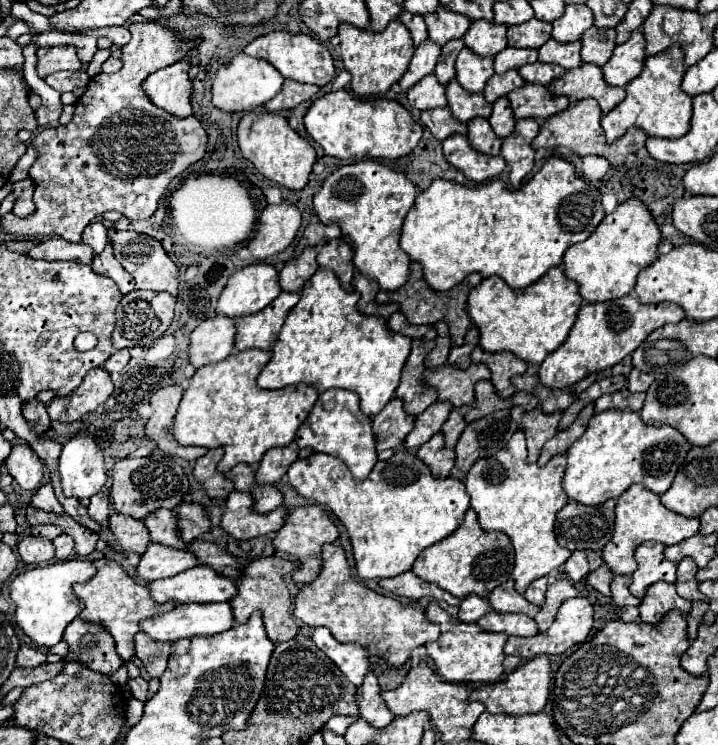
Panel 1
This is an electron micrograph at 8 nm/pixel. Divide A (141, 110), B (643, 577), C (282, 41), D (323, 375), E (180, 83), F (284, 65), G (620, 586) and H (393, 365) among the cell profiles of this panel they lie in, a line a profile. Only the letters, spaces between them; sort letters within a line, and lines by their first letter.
A
B
C F
D H
E
G

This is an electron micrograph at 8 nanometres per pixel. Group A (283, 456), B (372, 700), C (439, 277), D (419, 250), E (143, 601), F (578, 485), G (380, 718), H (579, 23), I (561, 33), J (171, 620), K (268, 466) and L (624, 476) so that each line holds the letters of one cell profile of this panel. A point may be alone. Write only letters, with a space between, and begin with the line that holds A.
A K
B G
C D
E
F L
H I
J

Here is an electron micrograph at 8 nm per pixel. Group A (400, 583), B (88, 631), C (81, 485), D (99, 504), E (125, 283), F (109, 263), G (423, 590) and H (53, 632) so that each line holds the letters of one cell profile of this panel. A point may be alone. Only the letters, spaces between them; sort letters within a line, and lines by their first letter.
A G
B
C
D
E F
H

